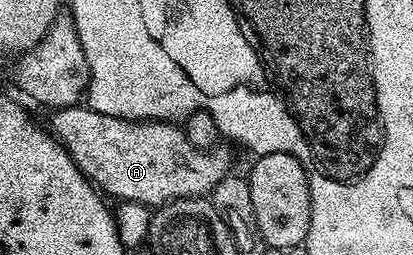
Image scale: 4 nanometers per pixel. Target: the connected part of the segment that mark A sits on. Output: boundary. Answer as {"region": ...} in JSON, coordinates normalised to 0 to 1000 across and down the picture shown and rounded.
{"region":[[[208,408],[148,416],[123,447],[126,537],[155,576],[215,714],[254,765],[283,761],[291,784],[375,816],[421,776],[504,769],[554,678],[547,608],[470,580],[443,506],[412,478],[341,486],[257,455]]]}

